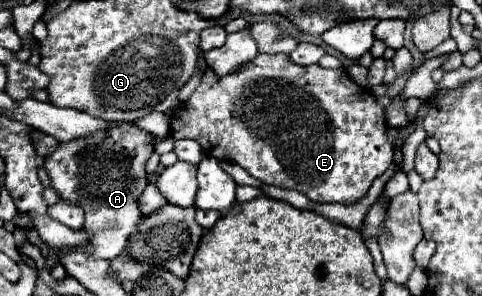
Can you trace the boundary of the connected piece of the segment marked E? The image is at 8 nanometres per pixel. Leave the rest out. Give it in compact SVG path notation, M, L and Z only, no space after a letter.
M258 52L258 56L240 66L240 70L234 70L232 74L220 78L216 72L212 72L212 68L208 68L204 72L204 78L200 82L200 86L194 90L194 94L184 102L184 108L178 108L172 116L172 124L170 124L170 136L174 140L182 140L182 138L190 138L196 140L206 156L218 158L218 160L230 160L236 162L238 166L242 166L250 176L258 178L264 184L272 184L272 186L280 186L280 188L292 188L302 192L306 198L314 200L314 202L338 202L338 204L354 204L358 202L362 196L366 196L366 192L370 190L372 182L384 174L390 164L392 164L392 146L386 140L386 116L384 116L384 108L376 102L376 98L360 88L346 70L326 70L318 64L312 66L300 66L296 62L290 60L288 54L262 54Z

